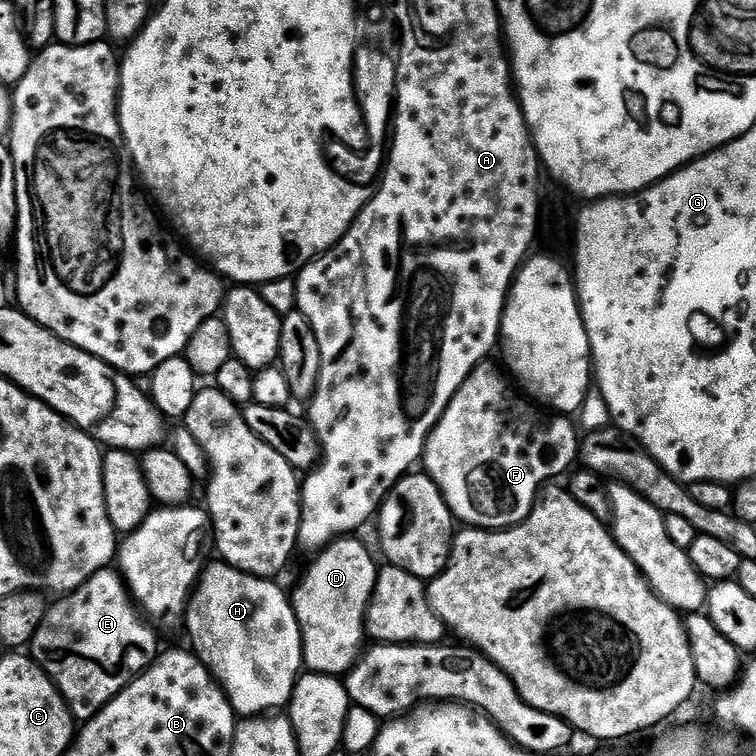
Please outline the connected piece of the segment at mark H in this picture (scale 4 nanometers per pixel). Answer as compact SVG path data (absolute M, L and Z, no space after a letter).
M223 562L215 563L216 564L209 563L204 571L200 573L200 578L196 581L196 587L192 590L192 599L188 601L186 621L188 620L188 636L192 639L192 644L190 644L191 651L195 652L202 663L208 667L208 671L211 672L217 684L223 687L224 693L227 694L228 700L232 703L232 709L236 712L237 717L251 718L261 714L272 714L277 710L287 709L288 705L292 703L292 695L296 689L296 681L300 679L302 673L305 671L302 630L300 629L298 618L292 609L289 593L287 591L283 592L283 590L276 585L277 581L275 579L251 576L229 564Z

